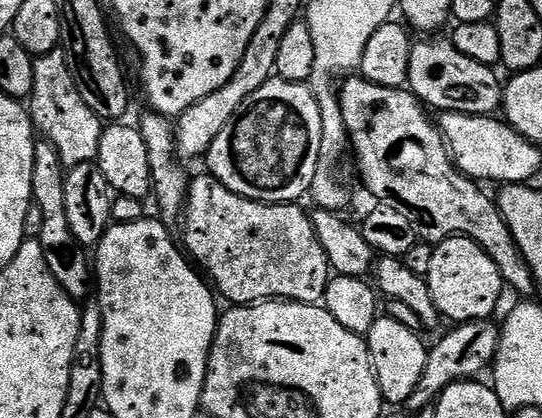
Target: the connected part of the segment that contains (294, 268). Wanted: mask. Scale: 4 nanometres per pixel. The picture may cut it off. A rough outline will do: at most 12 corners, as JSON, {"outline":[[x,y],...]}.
{"outline":[[187,186],[190,259],[232,305],[319,304],[331,265],[294,204]]}

